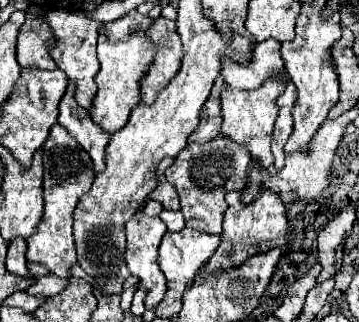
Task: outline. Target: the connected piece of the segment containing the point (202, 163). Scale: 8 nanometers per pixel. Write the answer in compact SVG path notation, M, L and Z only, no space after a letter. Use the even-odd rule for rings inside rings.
M218 135L204 145L190 143L184 151L180 151L174 163L164 171L164 177L176 187L180 195L186 227L194 227L198 231L220 231L219 223L226 207L224 195L226 191L234 191L244 183L244 171L248 171L248 167L250 155L244 151L244 147L236 147L236 143L224 139L224 135Z

